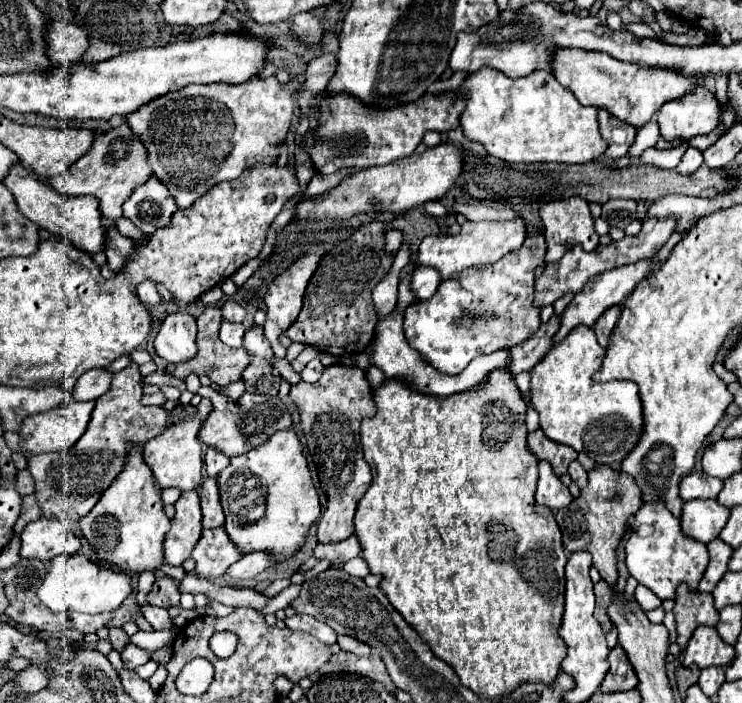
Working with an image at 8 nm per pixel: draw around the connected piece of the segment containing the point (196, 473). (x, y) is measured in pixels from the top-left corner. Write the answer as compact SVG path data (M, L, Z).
M184 419L178 425L170 425L166 433L150 439L144 449L144 463L152 469L156 487L158 489L168 489L176 487L180 491L190 491L196 489L202 481L202 443L198 441L198 429L200 429L200 419Z

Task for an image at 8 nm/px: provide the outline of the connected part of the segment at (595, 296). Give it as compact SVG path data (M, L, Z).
M656 259L654 261L638 261L634 265L622 265L618 269L612 269L612 271L606 271L602 275L598 275L588 287L586 291L574 295L574 299L570 301L570 305L566 307L566 311L562 313L560 317L560 329L558 333L552 337L552 345L558 345L574 327L578 325L594 325L596 319L604 313L604 309L612 307L612 305L620 305L624 301L624 297L646 277L646 273L650 271L650 267L656 265Z

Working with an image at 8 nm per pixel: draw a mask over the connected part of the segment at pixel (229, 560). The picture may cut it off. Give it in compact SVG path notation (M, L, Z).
M224 529L202 531L202 537L192 551L192 559L196 561L196 575L204 579L222 577L240 557L242 551L232 543Z

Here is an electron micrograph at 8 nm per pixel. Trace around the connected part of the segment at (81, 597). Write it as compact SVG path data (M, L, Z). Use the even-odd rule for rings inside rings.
M58 555L48 567L48 575L38 589L38 599L56 613L86 613L100 615L110 613L130 595L130 577L126 573L116 573L94 565L86 555Z

